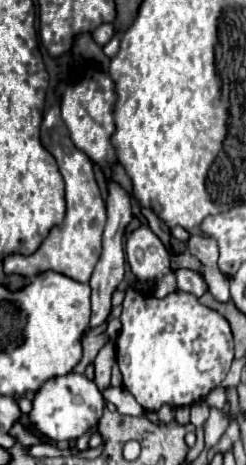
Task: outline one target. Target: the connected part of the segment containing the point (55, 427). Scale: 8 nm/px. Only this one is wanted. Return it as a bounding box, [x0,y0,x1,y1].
[29,373,105,441]

